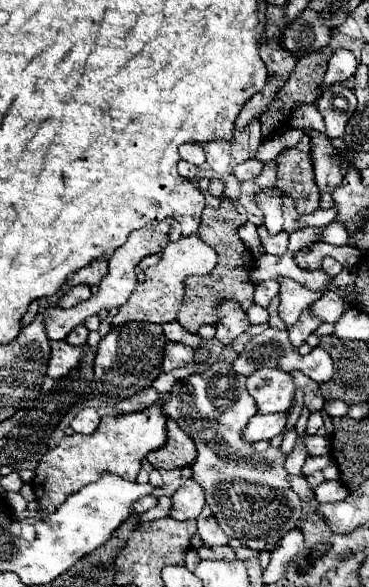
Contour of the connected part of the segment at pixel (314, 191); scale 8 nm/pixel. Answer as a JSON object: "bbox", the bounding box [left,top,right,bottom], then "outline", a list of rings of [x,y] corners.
{"bbox":[276,135,320,215],"outline":[[[304,135],[294,147],[278,157],[276,187],[284,189],[294,199],[300,215],[314,213],[320,203],[320,191],[314,183],[310,161],[310,139]]]}

